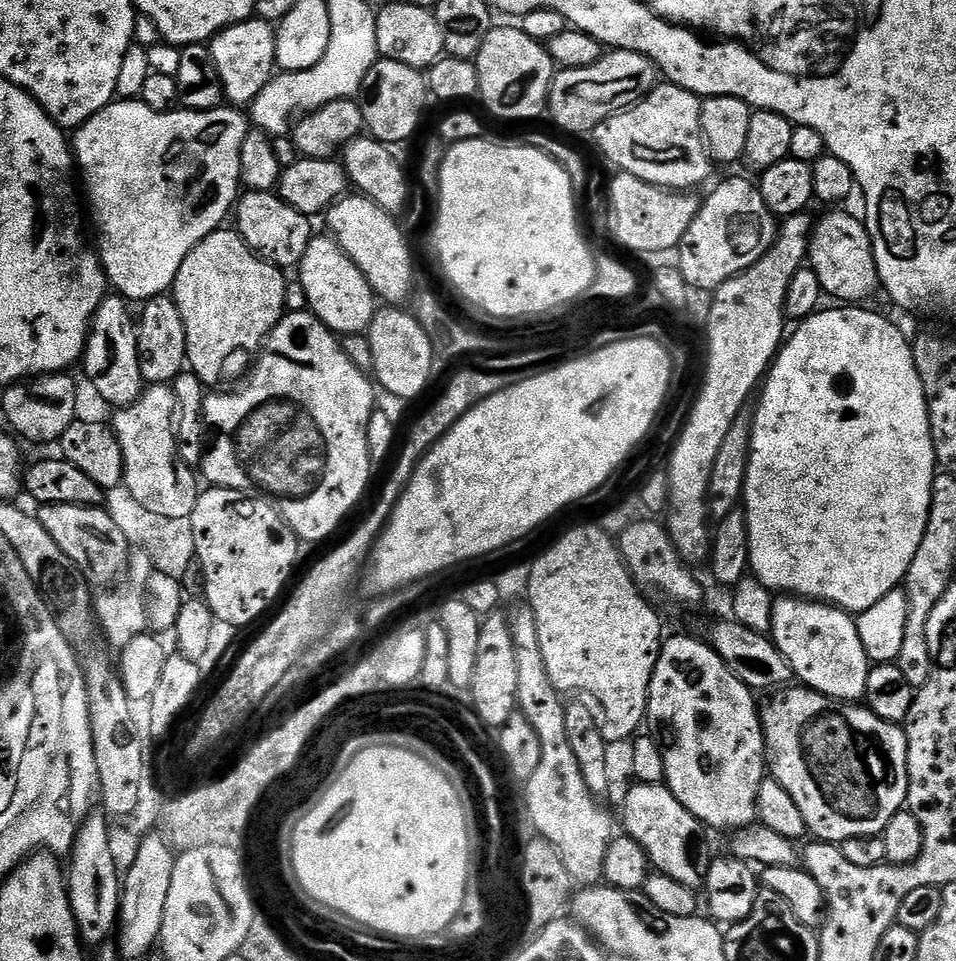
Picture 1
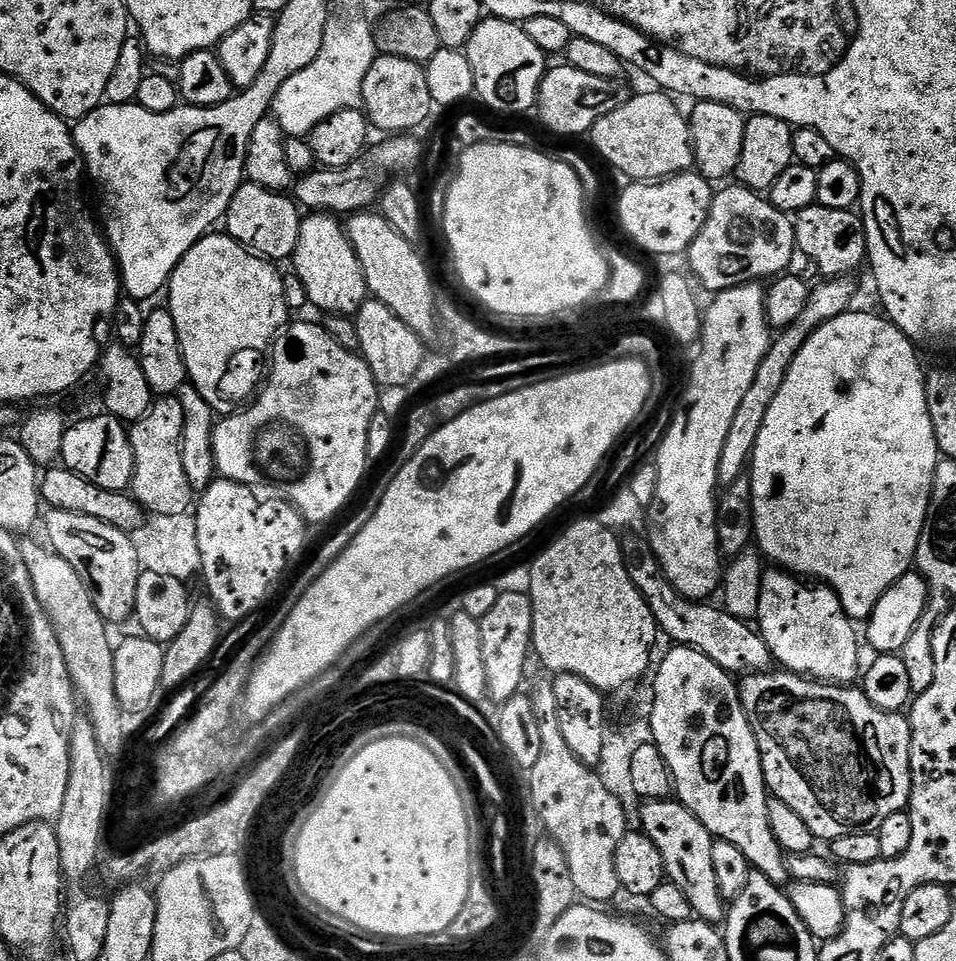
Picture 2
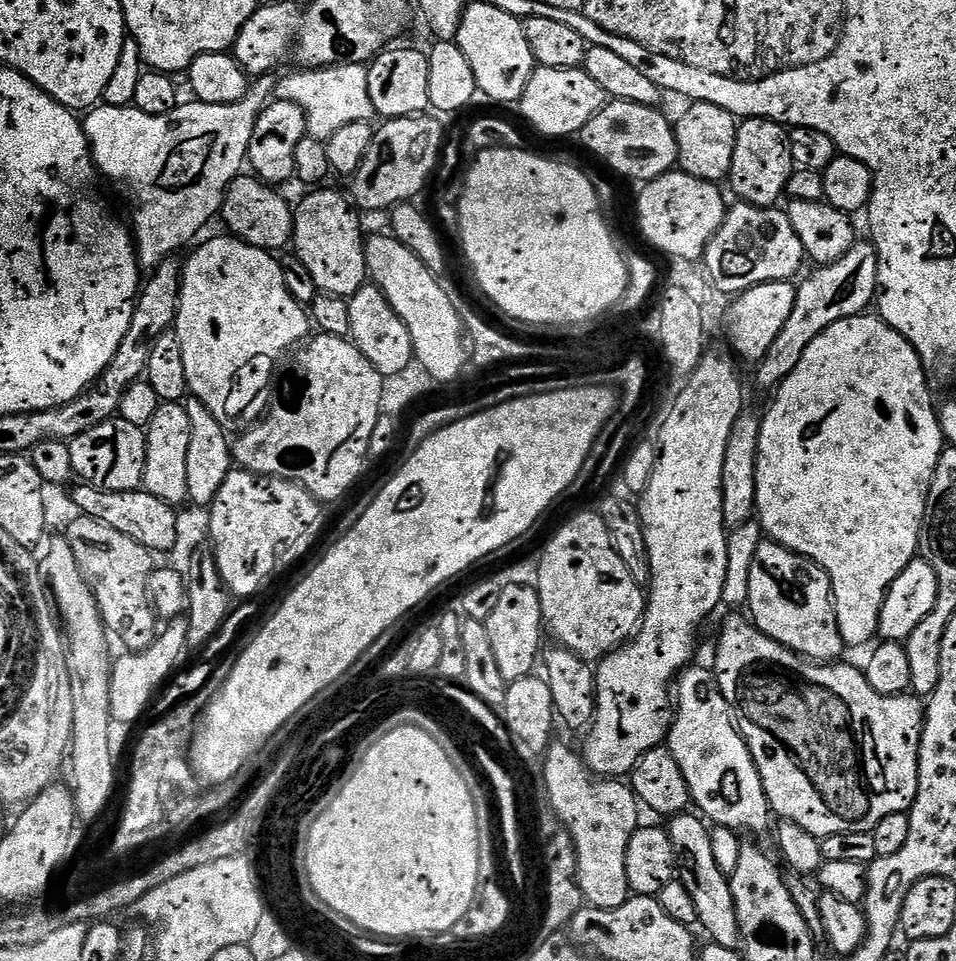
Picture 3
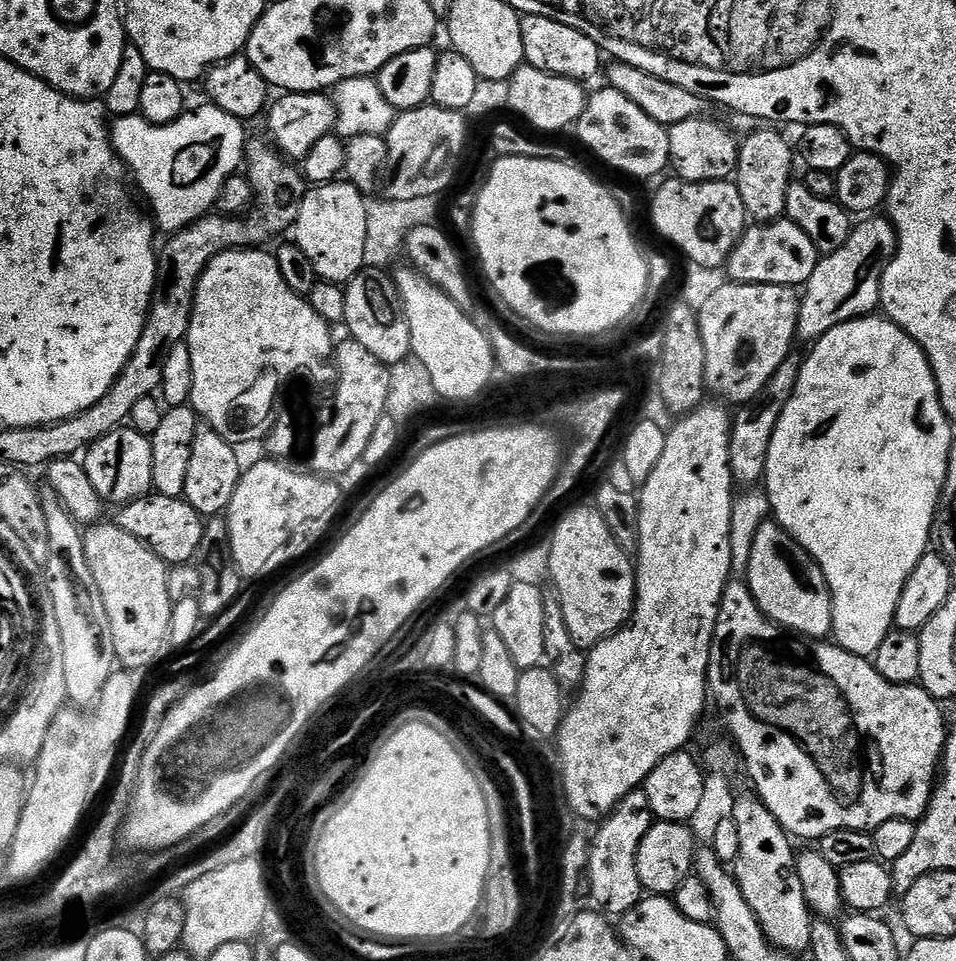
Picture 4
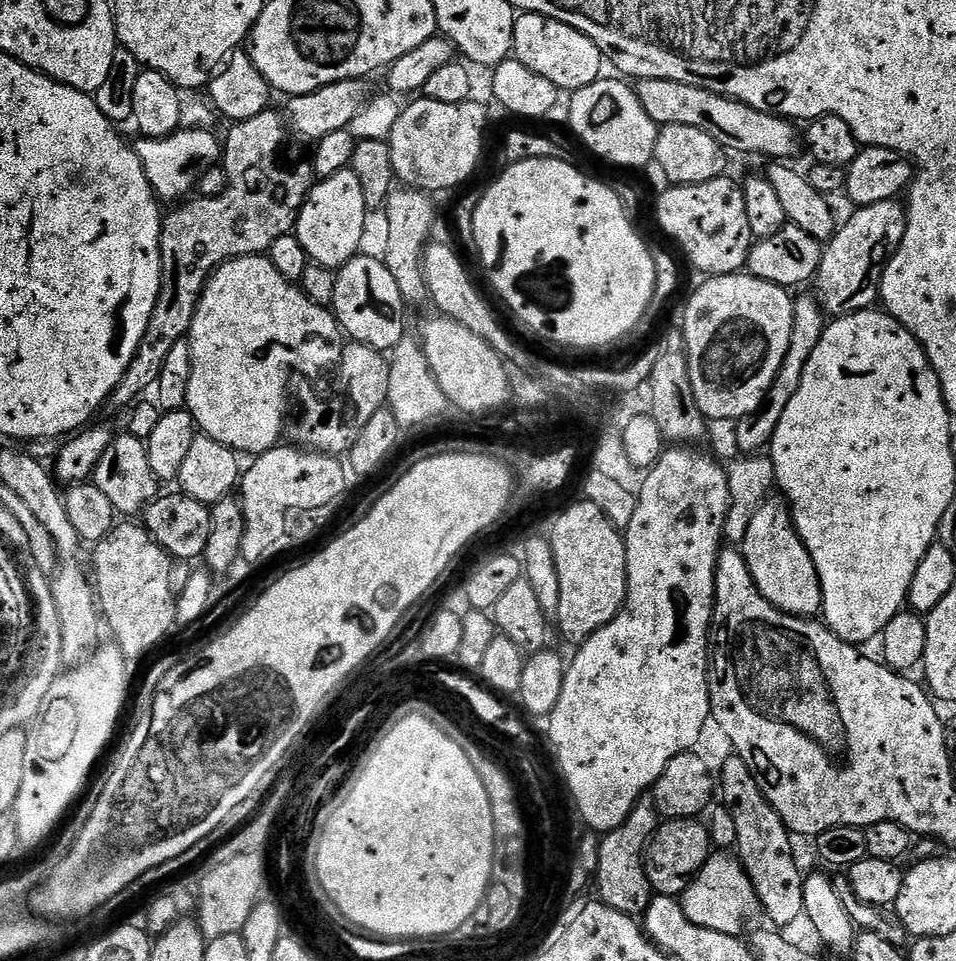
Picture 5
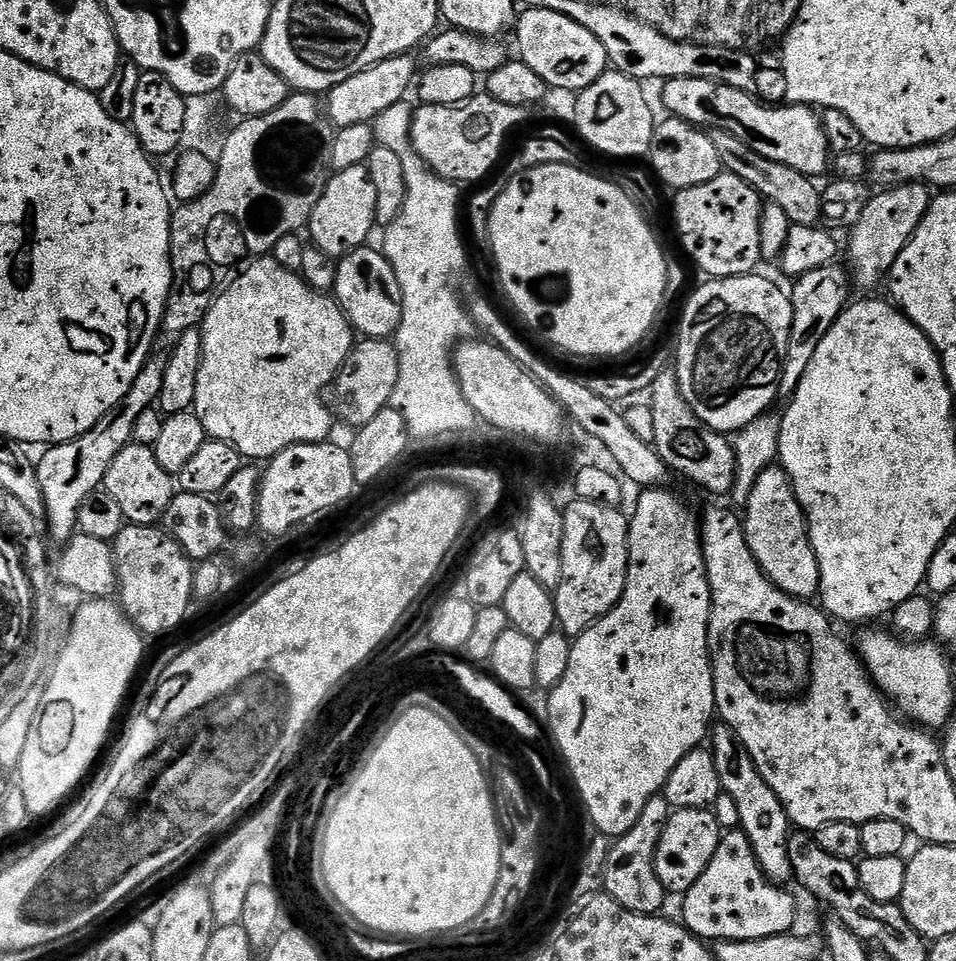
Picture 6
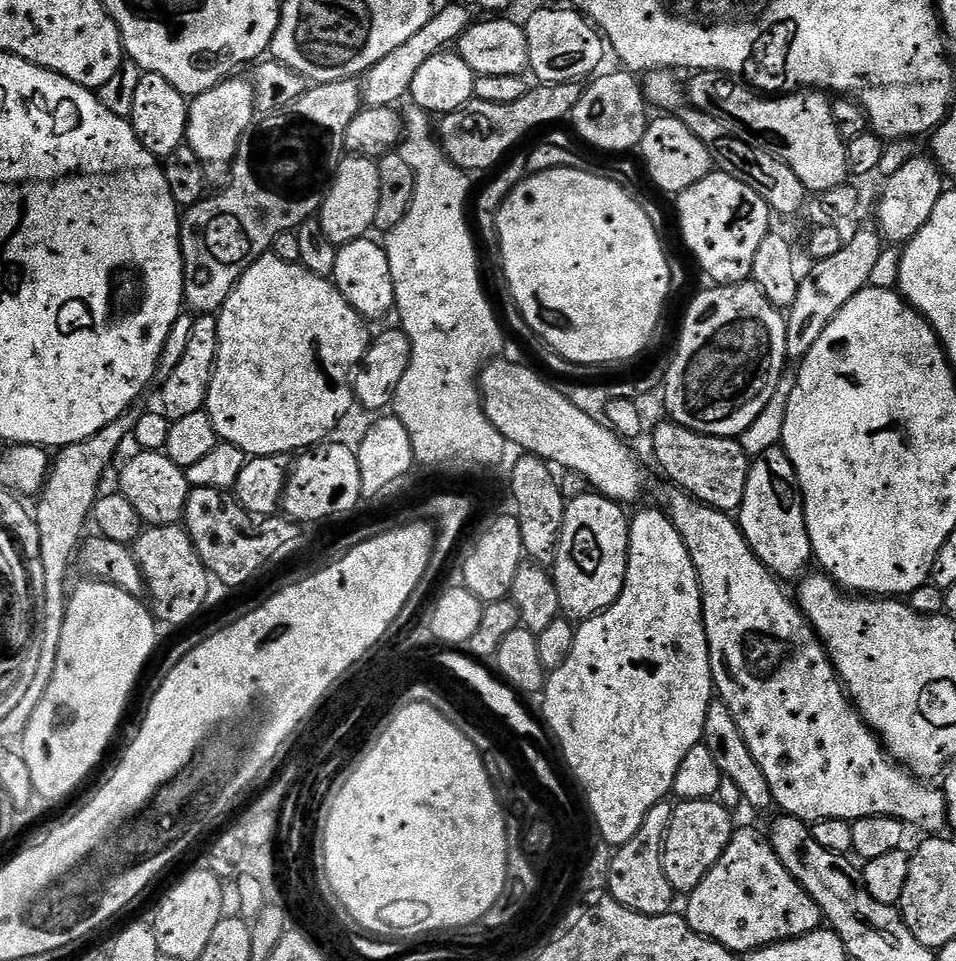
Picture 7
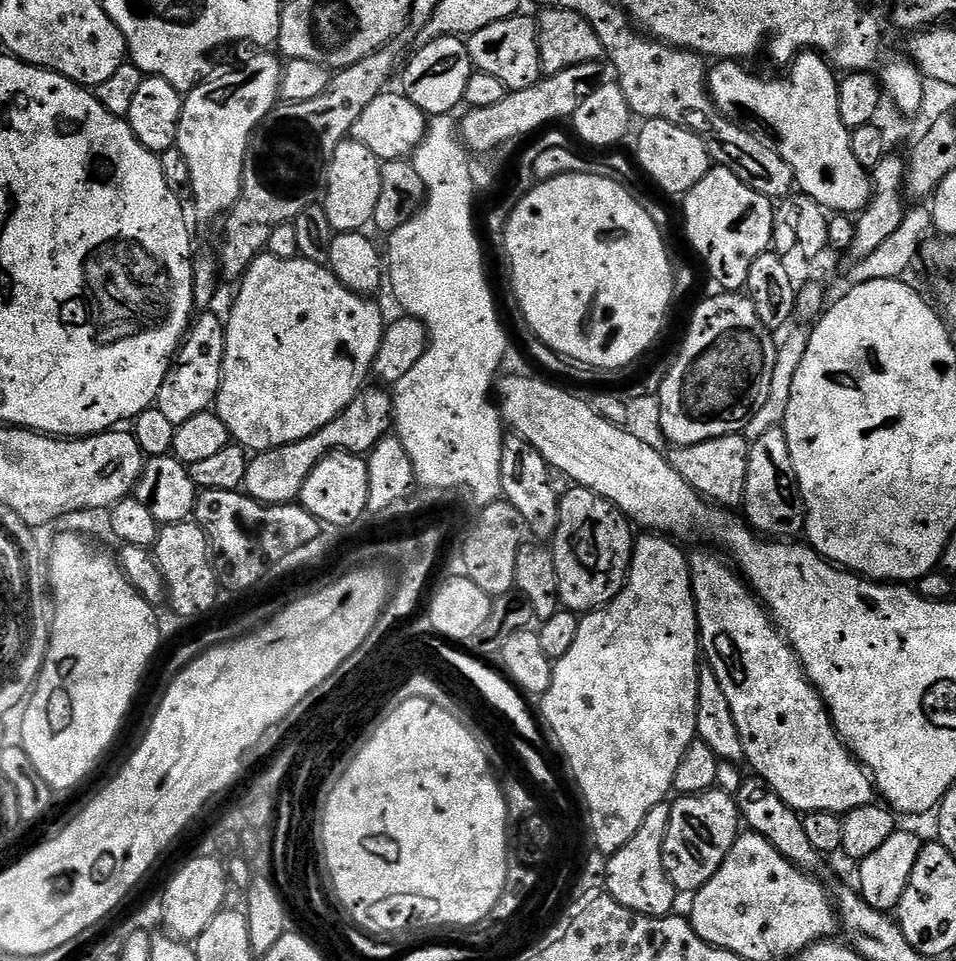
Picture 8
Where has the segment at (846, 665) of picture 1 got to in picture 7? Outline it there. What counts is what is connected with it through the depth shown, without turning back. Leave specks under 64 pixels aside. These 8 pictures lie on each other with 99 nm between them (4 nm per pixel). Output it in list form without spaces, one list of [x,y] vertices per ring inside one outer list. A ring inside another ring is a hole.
[[[777,446],[770,450],[762,450],[762,454],[755,456],[749,463],[746,494],[738,509],[738,523],[756,557],[772,571],[773,576],[781,581],[787,582],[792,579],[795,581],[805,571],[803,568],[807,566],[808,560],[810,564],[813,559],[812,543],[804,517],[804,500],[800,497],[800,490],[796,483],[796,471],[790,458],[784,453],[783,447]]]

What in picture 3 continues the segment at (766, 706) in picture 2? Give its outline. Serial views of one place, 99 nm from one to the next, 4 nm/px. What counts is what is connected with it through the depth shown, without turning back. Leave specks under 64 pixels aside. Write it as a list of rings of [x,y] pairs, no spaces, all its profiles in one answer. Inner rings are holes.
[[[747,615],[732,616],[720,628],[720,641],[716,644],[716,661],[710,664],[718,686],[722,690],[722,698],[732,711],[732,718],[736,722],[736,729],[742,734],[746,746],[756,763],[758,774],[762,778],[762,786],[766,790],[769,809],[780,815],[781,821],[789,820],[802,830],[818,837],[833,836],[834,834],[846,834],[847,832],[871,832],[882,818],[890,814],[908,812],[918,794],[918,754],[920,753],[920,735],[924,733],[925,705],[915,695],[887,696],[878,694],[874,686],[864,677],[859,667],[845,662],[817,662],[805,660],[794,650],[774,642],[762,630],[758,630]]]

